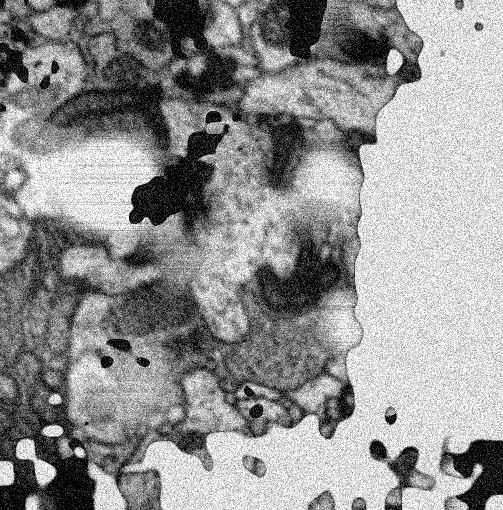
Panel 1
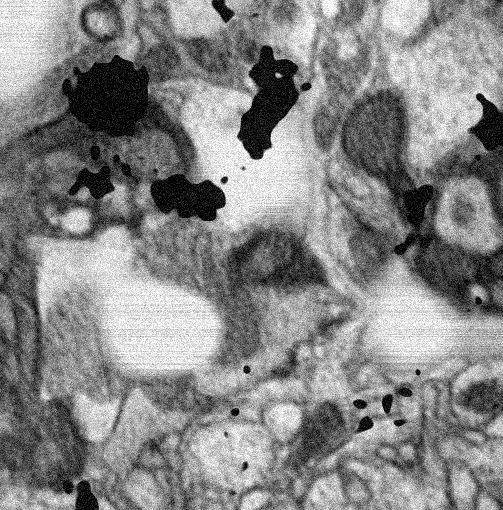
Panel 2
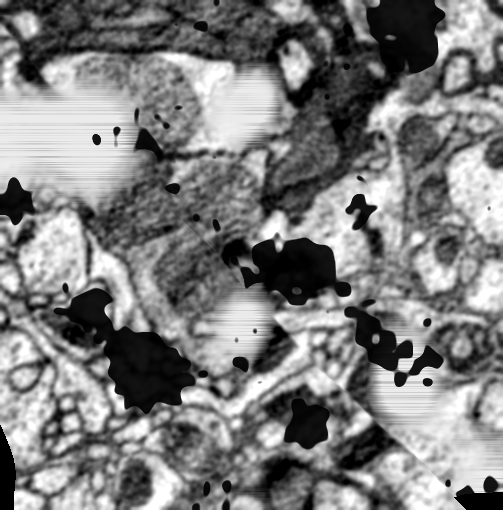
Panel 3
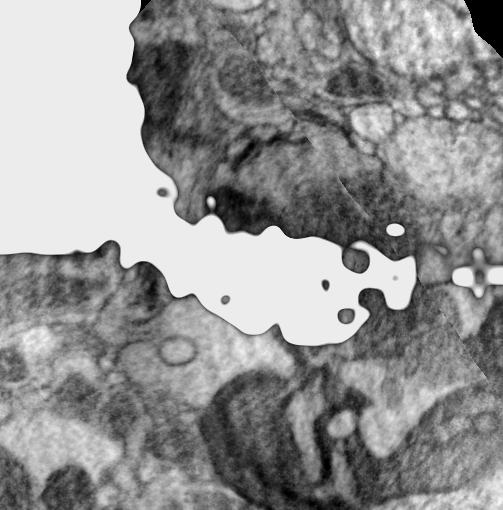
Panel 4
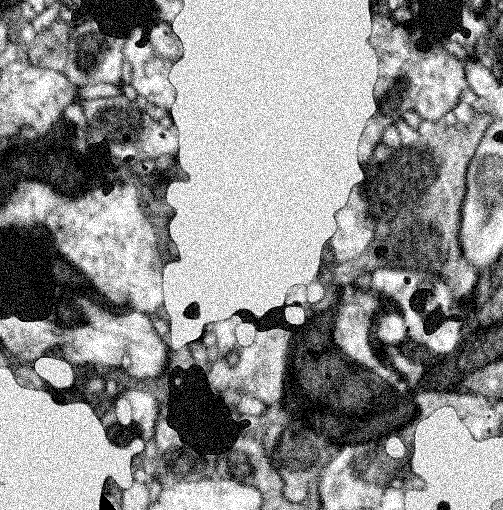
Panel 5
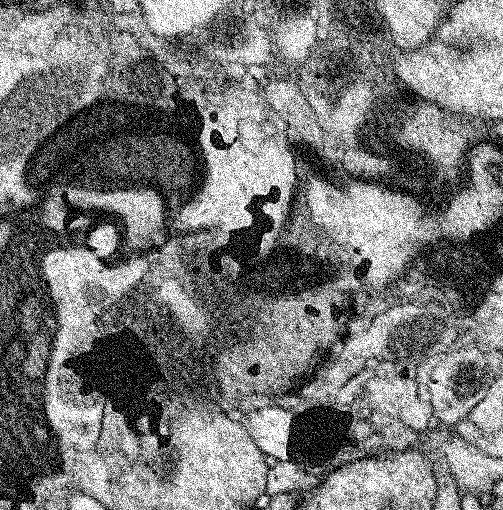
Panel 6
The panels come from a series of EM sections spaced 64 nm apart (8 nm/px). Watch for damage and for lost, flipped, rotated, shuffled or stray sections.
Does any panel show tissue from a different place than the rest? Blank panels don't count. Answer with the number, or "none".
none

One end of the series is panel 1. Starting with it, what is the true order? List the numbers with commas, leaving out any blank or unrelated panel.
1, 5, 6, 4, 2, 3

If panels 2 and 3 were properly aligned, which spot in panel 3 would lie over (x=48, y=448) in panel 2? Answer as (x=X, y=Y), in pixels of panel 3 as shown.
(x=32, y=23)

